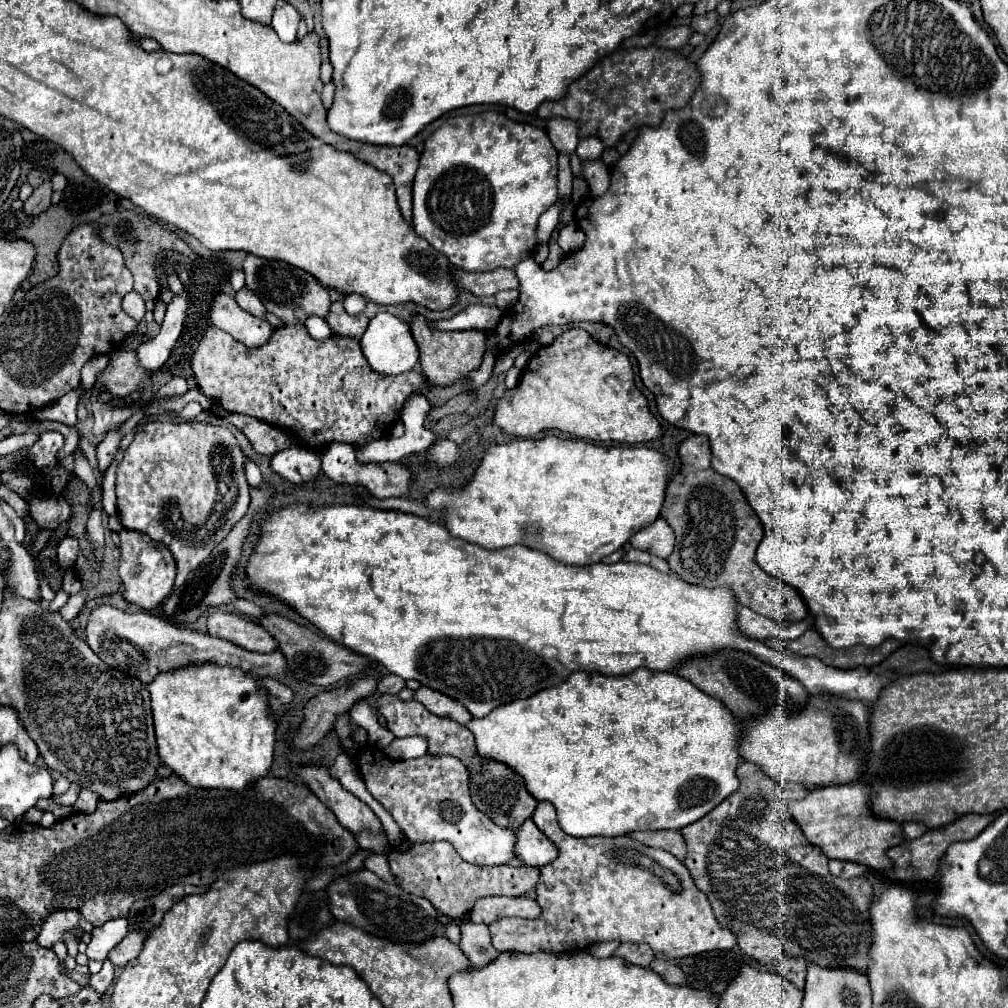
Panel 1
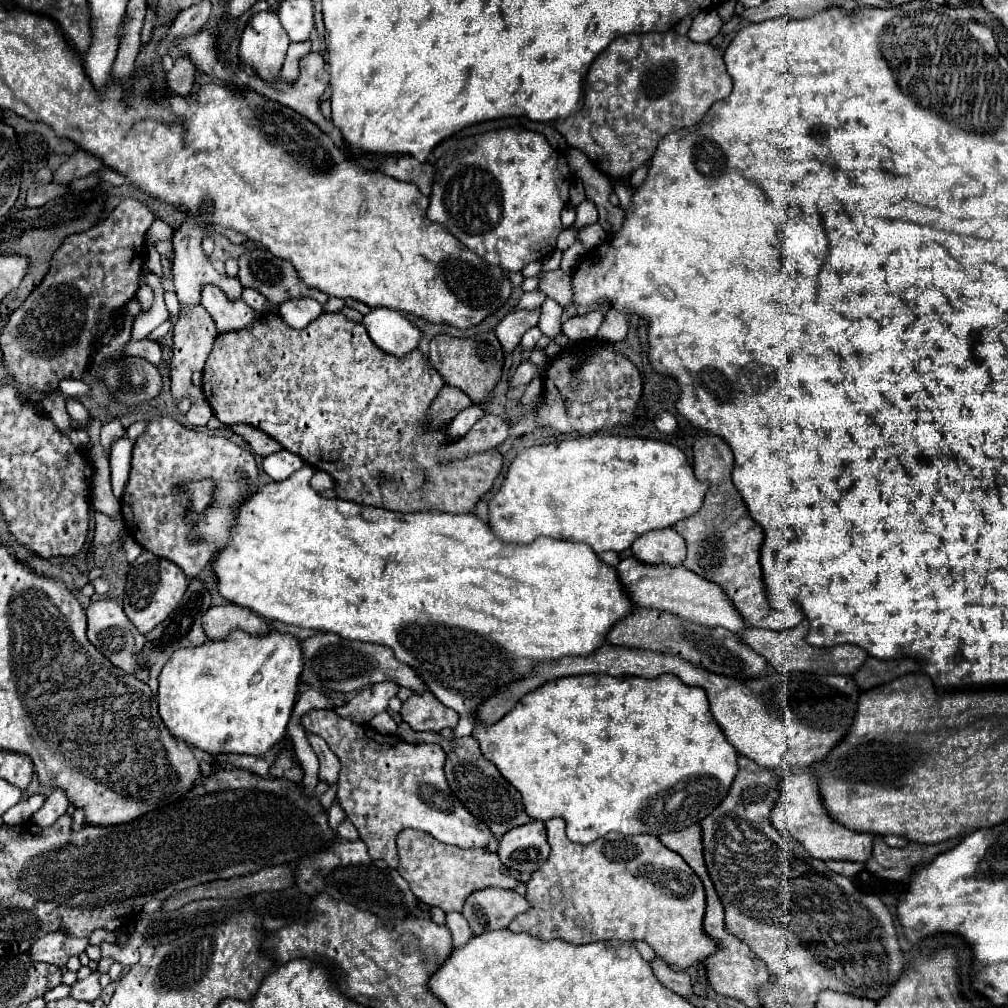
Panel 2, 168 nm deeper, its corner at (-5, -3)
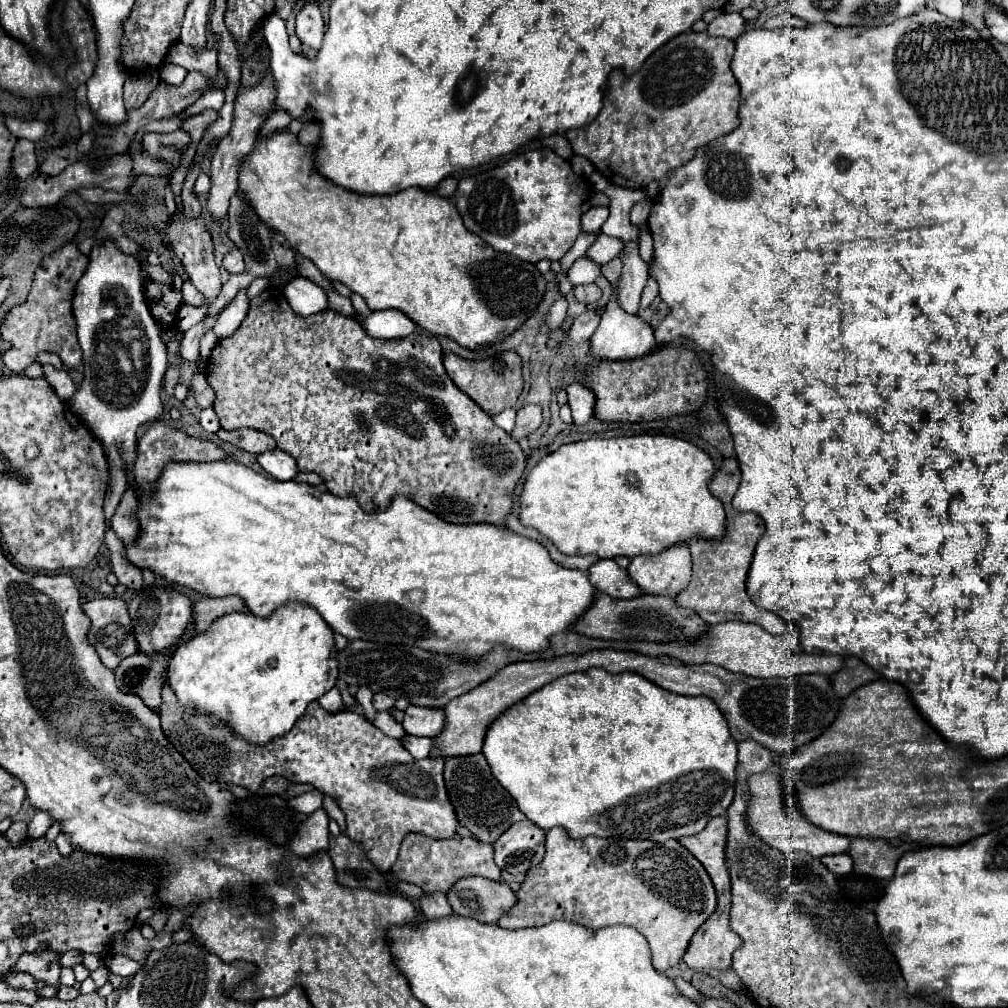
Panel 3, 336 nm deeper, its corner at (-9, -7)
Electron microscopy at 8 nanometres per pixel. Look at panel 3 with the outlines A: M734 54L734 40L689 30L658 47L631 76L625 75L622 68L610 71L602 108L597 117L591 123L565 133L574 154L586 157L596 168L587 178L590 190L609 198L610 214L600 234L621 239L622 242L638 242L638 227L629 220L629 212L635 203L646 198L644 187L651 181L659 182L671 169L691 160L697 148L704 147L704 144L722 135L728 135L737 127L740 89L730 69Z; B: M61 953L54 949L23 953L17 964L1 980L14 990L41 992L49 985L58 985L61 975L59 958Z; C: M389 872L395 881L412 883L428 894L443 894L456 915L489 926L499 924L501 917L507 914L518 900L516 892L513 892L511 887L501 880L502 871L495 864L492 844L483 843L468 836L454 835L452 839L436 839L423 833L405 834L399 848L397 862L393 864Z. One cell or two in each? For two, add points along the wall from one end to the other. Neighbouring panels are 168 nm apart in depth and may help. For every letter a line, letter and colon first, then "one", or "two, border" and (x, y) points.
A: two, border (596, 169), (613, 185), (643, 190)
B: two, border (13, 968), (39, 978), (46, 985)
C: two, border (500, 880), (491, 880), (478, 875), (464, 877), (448, 890), (446, 896)

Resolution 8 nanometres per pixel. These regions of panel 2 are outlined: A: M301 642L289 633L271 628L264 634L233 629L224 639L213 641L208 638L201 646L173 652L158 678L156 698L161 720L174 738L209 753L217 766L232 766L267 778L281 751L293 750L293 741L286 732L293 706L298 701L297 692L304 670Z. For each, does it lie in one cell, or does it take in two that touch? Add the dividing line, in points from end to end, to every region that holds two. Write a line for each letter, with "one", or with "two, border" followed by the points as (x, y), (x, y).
A: two, border (286, 734), (270, 749), (257, 756), (242, 753), (220, 753), (214, 757)

